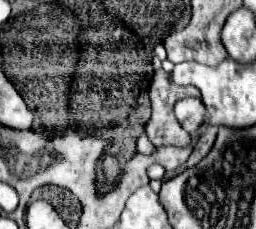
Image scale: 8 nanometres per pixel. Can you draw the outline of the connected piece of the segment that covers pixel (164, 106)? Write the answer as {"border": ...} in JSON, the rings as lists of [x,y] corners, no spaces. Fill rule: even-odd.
{"border":[[[163,69],[156,70],[150,82],[148,94],[151,102],[150,122],[146,124],[148,140],[158,146],[188,146],[190,136],[182,130],[174,116],[174,104],[182,98],[196,96],[200,92],[194,86],[178,86],[169,81],[169,73]]]}

